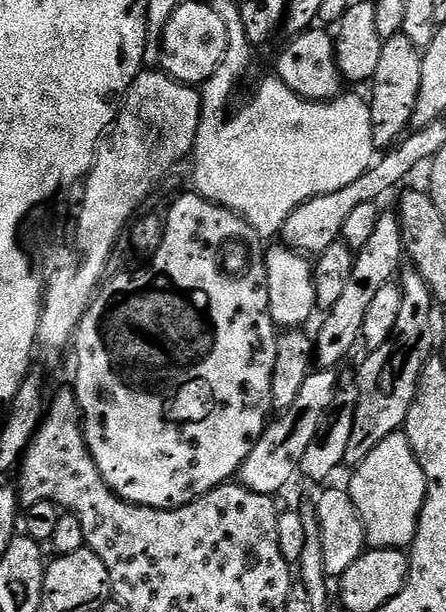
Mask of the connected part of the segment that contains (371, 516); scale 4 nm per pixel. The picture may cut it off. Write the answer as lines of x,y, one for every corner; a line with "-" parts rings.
405,431
388,434
388,438
384,438
364,462
356,465
353,472
348,491
364,522
367,545
370,548
409,549
414,543
418,519
426,501
426,479

